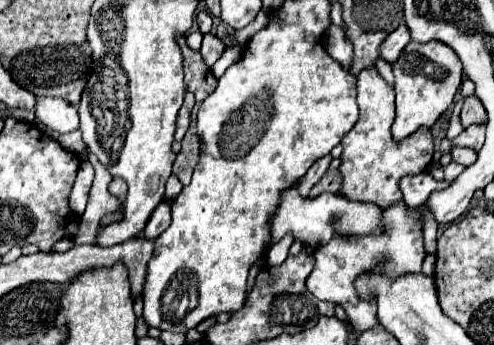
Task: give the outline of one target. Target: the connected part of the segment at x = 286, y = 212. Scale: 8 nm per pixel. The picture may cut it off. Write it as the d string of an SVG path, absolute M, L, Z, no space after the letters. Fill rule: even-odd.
M289 187L279 195L279 207L275 215L271 215L271 245L281 241L287 233L293 235L295 241L311 247L321 247L333 239L333 235L381 235L385 231L383 209L375 203L355 203L347 201L343 195L323 193L317 197L301 197L297 187Z

